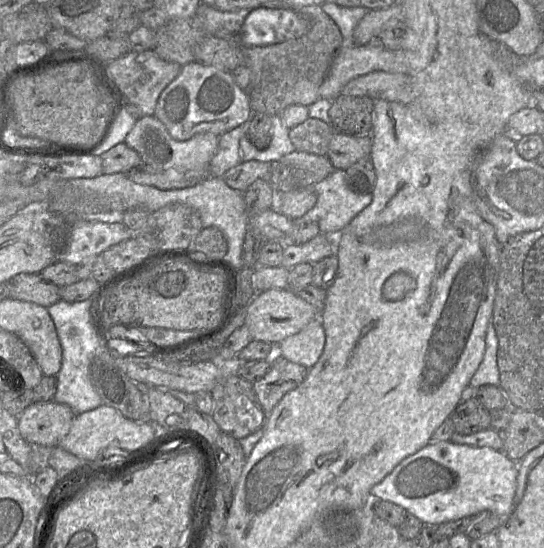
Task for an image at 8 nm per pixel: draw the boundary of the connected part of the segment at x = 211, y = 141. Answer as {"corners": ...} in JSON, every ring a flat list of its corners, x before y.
{"corners":[[149,115,136,121,124,143,139,154,142,160,142,169,147,172,160,172,169,168,192,169,196,166,209,166,217,151,219,136,205,132,196,134,188,140,178,141,171,137,159,119,154,115]]}

